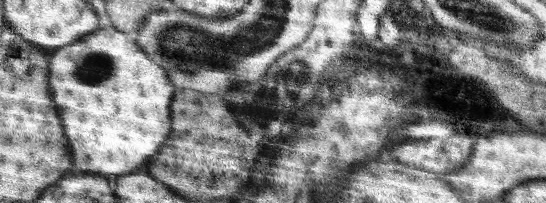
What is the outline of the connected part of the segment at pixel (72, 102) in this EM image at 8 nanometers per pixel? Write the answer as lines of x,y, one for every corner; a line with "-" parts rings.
116,27
104,28
100,31
90,34
82,41
73,43
71,46
59,48
51,57
51,90
55,94
56,105
62,111
64,117
64,127
68,127
68,141
72,143
72,151
76,151
75,163
77,173
82,174
99,174
107,176
113,184
117,186
117,179
134,171
138,171
142,165
148,163
150,157
160,153
162,145
168,141
172,135
172,109
174,109
175,95
178,89
175,83
172,83
171,76
168,75
167,68
160,63
156,63
146,51
140,47
136,38
128,36
126,31
120,31

